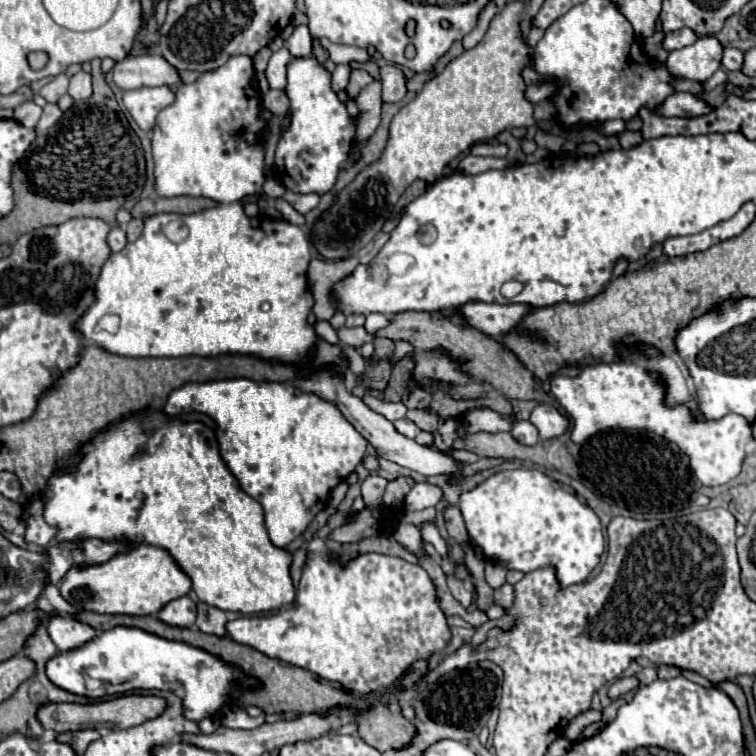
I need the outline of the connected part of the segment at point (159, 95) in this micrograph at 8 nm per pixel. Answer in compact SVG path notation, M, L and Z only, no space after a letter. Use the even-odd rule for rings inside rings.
M168 86L140 88L124 92L124 106L144 132L154 132L154 120L166 104L174 102L174 92Z

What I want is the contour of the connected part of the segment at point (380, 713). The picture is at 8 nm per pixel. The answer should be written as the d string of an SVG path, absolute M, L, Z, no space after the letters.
M382 696L370 698L374 708L360 712L358 716L358 736L372 748L384 752L388 748L404 748L414 738L414 726L402 718L396 700Z

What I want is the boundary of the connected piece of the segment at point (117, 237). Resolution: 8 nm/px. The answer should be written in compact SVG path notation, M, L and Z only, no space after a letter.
M114 226L112 232L108 234L108 246L110 246L110 250L112 250L112 252L120 252L126 244L128 244L126 232L124 232L120 226Z

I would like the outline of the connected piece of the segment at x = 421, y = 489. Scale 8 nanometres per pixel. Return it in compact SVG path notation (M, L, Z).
M420 482L406 496L404 508L406 510L424 510L424 508L436 506L442 498L444 498L444 494L442 494L440 486L434 486L430 482Z

